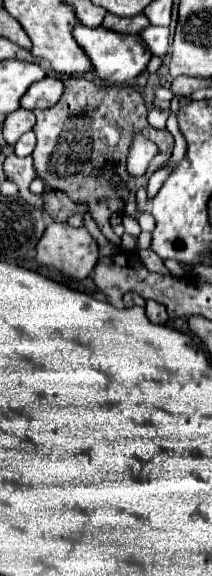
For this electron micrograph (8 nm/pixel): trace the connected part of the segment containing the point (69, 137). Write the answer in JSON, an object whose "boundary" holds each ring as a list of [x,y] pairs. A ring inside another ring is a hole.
{"boundary":[[[67,77],[65,81],[65,93],[53,105],[51,109],[35,109],[37,123],[33,127],[37,135],[37,147],[33,151],[35,169],[37,175],[45,179],[45,183],[51,189],[63,191],[71,201],[87,205],[91,217],[103,231],[103,235],[123,251],[121,237],[117,237],[111,229],[111,215],[121,211],[123,202],[119,201],[119,195],[111,191],[112,187],[107,181],[101,179],[89,179],[91,171],[101,165],[105,159],[113,159],[117,163],[117,173],[121,179],[131,187],[132,193],[137,192],[141,185],[147,185],[147,179],[151,173],[171,157],[173,151],[173,135],[167,129],[155,129],[147,123],[147,105],[137,87],[131,85],[97,85],[85,77]],[[135,133],[141,133],[149,137],[157,147],[157,159],[153,159],[145,175],[133,177],[127,173],[125,157],[129,153],[129,145],[133,143]]]}

